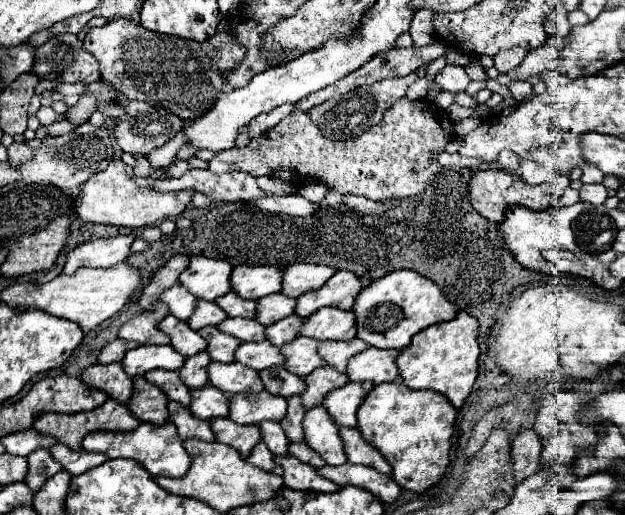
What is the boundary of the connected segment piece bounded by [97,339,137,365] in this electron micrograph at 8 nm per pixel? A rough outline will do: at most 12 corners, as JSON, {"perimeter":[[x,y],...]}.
{"perimeter":[[115,339],[105,345],[97,361],[119,363],[135,341]]}

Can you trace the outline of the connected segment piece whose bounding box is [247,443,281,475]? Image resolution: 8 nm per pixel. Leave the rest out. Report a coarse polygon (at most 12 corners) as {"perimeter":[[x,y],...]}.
{"perimeter":[[263,443],[247,457],[251,465],[281,475],[271,451]]}

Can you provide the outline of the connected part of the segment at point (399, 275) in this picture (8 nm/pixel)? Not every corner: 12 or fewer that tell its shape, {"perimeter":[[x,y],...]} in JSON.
{"perimeter":[[411,269],[357,297],[357,337],[403,349],[457,309]]}

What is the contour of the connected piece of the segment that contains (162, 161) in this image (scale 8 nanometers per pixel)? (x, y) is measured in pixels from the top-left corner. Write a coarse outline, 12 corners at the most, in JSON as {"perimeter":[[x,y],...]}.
{"perimeter":[[179,131],[161,149],[149,153],[153,167],[171,165],[177,149],[185,145],[185,131]]}

